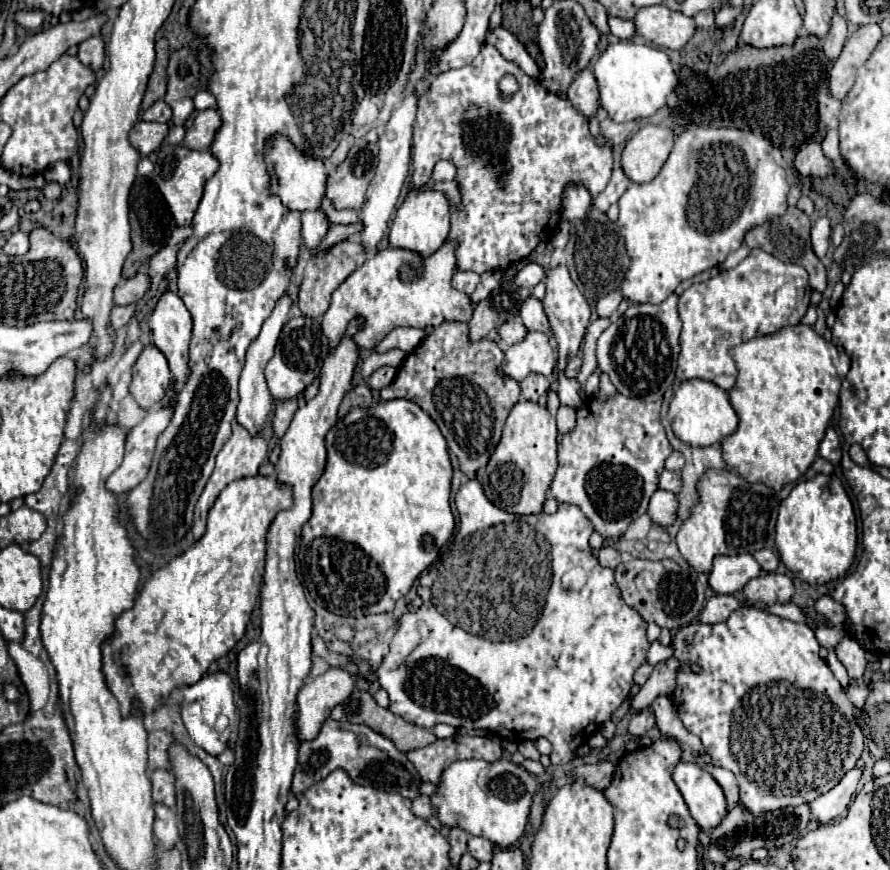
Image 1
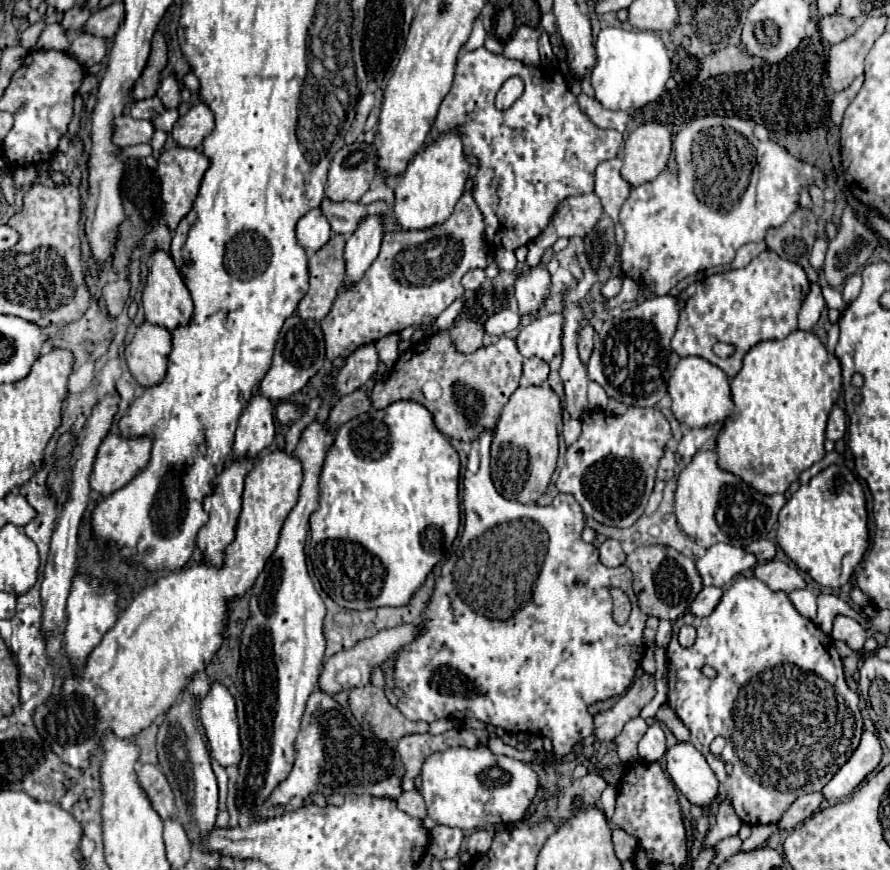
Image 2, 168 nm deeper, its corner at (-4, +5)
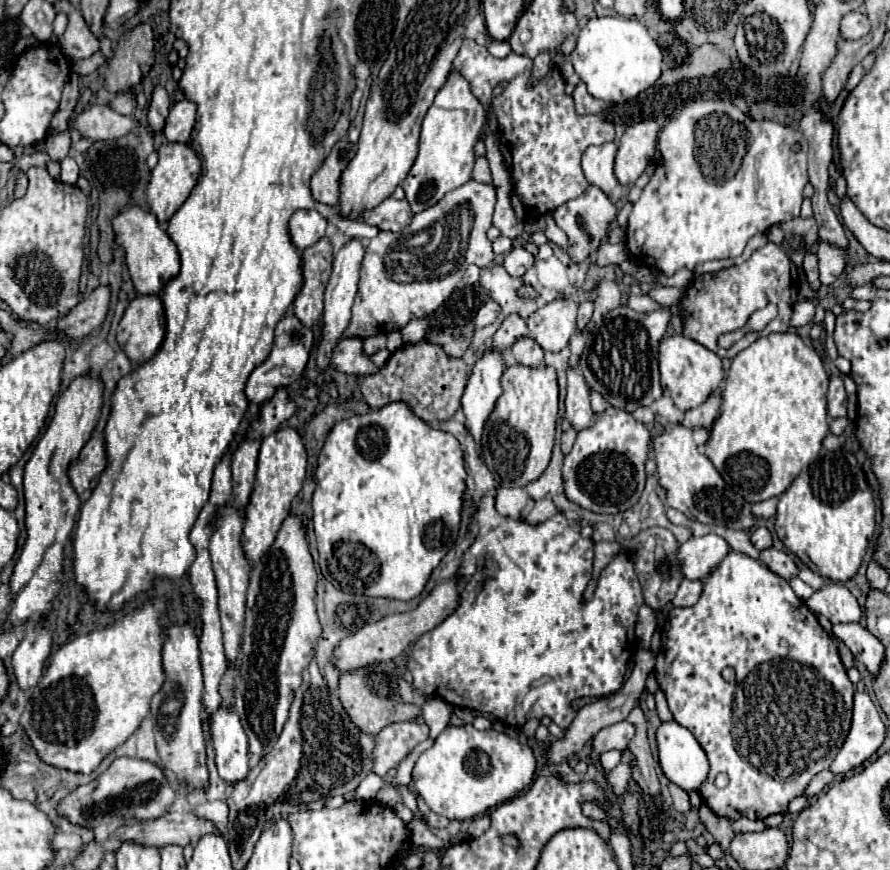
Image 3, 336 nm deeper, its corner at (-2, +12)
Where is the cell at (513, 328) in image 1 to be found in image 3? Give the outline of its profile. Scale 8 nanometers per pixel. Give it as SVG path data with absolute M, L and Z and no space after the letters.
M490 300L490 302L482 304L482 306L480 306L480 310L476 312L476 320L474 320L476 328L482 328L482 326L486 326L486 324L492 324L492 322L496 320L498 312L500 312L500 306L498 306L496 302L492 302L492 300Z

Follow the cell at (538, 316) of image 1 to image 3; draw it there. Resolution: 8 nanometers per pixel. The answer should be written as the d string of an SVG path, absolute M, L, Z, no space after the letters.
M514 246L504 256L504 268L510 276L522 276L534 264L534 256L524 246Z

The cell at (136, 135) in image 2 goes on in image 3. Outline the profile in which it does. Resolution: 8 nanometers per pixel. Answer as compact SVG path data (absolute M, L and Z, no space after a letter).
M86 106L78 116L68 120L70 130L78 130L90 140L116 140L126 136L136 126L136 120L114 112L110 106Z

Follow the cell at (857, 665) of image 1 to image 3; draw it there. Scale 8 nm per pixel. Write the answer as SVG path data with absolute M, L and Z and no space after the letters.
M826 582L820 590L816 590L808 600L806 606L814 614L826 616L832 624L846 624L860 620L860 606L850 590L838 582Z

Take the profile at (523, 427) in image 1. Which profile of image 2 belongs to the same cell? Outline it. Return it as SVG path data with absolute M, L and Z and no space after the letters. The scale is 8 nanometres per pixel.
M518 387L504 405L492 439L492 481L496 491L518 503L534 503L552 479L558 459L558 419L562 405L550 387Z

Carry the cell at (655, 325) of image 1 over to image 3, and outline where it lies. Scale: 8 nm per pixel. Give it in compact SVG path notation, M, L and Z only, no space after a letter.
M618 306L604 314L604 322L600 328L594 328L586 334L586 348L580 356L580 370L590 390L602 394L614 408L624 412L634 412L640 406L650 406L654 400L662 396L660 374L658 374L658 342L666 334L666 326L672 314L668 310L640 314L628 306Z

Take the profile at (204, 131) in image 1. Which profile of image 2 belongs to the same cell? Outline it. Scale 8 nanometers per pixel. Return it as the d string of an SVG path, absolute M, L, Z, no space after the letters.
M198 103L184 117L178 119L178 123L172 129L172 137L180 147L200 149L202 141L212 133L212 129L214 113L206 103Z

